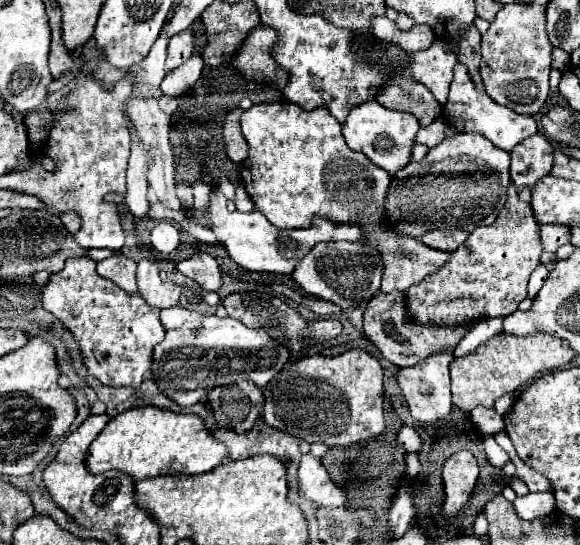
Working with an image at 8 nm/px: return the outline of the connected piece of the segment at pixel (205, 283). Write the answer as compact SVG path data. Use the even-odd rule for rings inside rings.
M194 253L190 259L178 263L178 271L194 279L206 291L218 291L222 287L222 273L216 259L208 253Z

